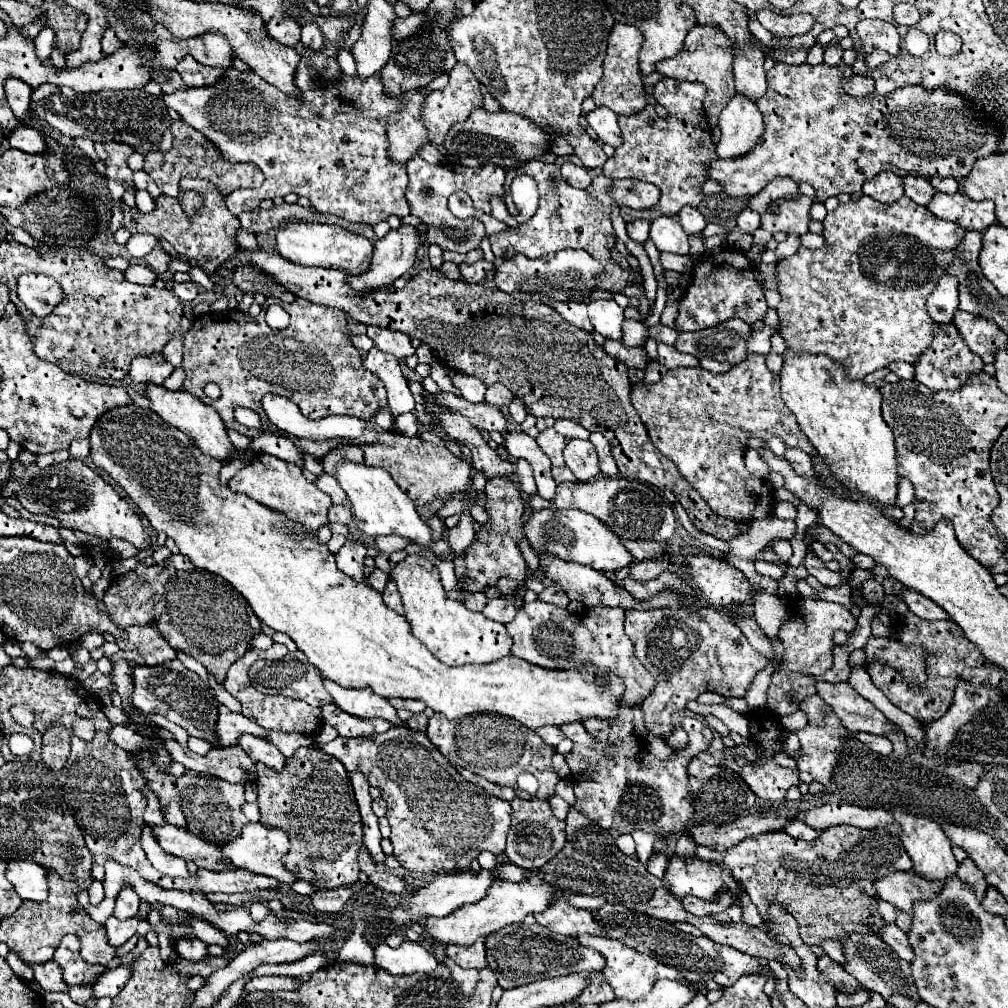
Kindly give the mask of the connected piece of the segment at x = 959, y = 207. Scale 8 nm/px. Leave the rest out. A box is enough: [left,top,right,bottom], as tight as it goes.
[928,193,996,231]

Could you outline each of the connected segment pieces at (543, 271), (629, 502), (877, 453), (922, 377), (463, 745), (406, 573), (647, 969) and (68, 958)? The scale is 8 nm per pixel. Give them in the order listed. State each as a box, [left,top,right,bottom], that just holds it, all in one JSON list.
[[496,251,602,303],[526,475,676,543],[780,351,896,505],[916,323,984,391],[426,713,558,799],[390,555,512,667],[576,935,686,1001],[54,935,106,985]]

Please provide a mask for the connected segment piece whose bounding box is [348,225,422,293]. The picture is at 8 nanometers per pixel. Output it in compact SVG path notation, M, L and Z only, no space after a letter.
M402 225L396 231L388 231L386 237L374 243L374 259L370 271L348 279L352 289L356 293L364 293L368 289L390 287L394 279L412 269L420 245L422 241L416 225Z

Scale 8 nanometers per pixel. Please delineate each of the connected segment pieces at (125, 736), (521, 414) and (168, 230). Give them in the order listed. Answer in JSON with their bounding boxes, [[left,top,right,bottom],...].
[[110,727,152,753],[508,397,526,423],[120,177,240,273]]

